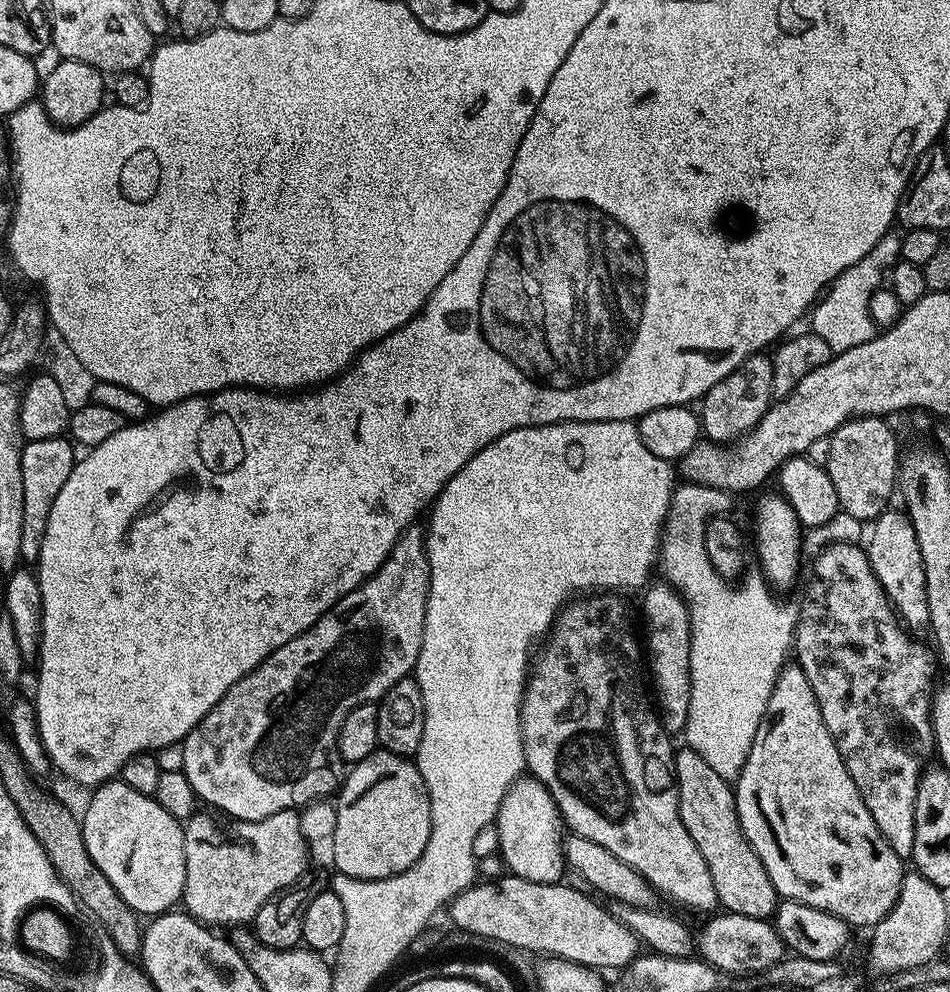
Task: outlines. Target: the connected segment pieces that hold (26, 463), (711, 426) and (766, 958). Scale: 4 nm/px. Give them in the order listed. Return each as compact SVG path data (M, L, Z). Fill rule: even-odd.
M64 436L29 440L22 450L22 550L21 557L28 562L40 559L42 538L46 538L46 522L50 522L50 509L54 507L54 498L58 498L58 490L66 486L66 478L70 478L70 470L74 463L72 456L74 444Z
M757 354L746 358L742 366L738 366L718 386L711 388L702 397L698 408L698 415L702 425L702 432L709 441L727 445L748 435L760 420L768 413L774 403L772 395L772 358L768 354ZM704 404L704 405L703 405Z
M722 912L708 921L696 936L696 950L701 959L712 968L729 976L758 974L769 971L775 963L785 957L784 940L769 919L744 916L732 912Z

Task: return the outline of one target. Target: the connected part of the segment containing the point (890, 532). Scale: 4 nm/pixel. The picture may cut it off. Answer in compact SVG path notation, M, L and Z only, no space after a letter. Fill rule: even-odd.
M885 510L871 525L872 533L866 543L868 561L897 617L909 629L924 630L928 628L930 606L926 600L926 570L922 566L922 550L918 550L918 534L914 534L914 526L907 511L892 511Z

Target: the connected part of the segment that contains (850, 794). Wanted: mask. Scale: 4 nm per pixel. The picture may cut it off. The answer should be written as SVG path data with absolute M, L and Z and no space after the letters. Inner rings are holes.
M795 662L786 664L784 671L780 673L779 679L776 680L776 686L770 696L766 714L758 726L758 734L754 734L754 742L750 746L746 766L734 782L734 791L741 829L766 868L766 873L769 874L773 886L776 887L777 897L802 902L806 906L814 906L818 910L826 910L843 920L845 924L849 926L857 924L858 927L865 928L865 930L871 929L878 921L888 916L888 912L894 906L900 888L904 884L906 868L900 865L903 864L902 858L890 847L886 837L878 830L866 802L860 796L854 778L850 778L850 770L830 734L830 730L826 730L826 722L822 722L822 710L818 706L818 698L814 698L814 686L810 686L810 678L806 678L806 674L802 671L800 665Z

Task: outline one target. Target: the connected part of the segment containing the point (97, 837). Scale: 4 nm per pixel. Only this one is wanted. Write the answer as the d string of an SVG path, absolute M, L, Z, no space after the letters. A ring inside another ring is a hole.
M123 779L99 785L82 812L86 850L110 880L110 886L141 917L151 918L181 903L186 882L184 824L172 817L155 796L138 794Z

